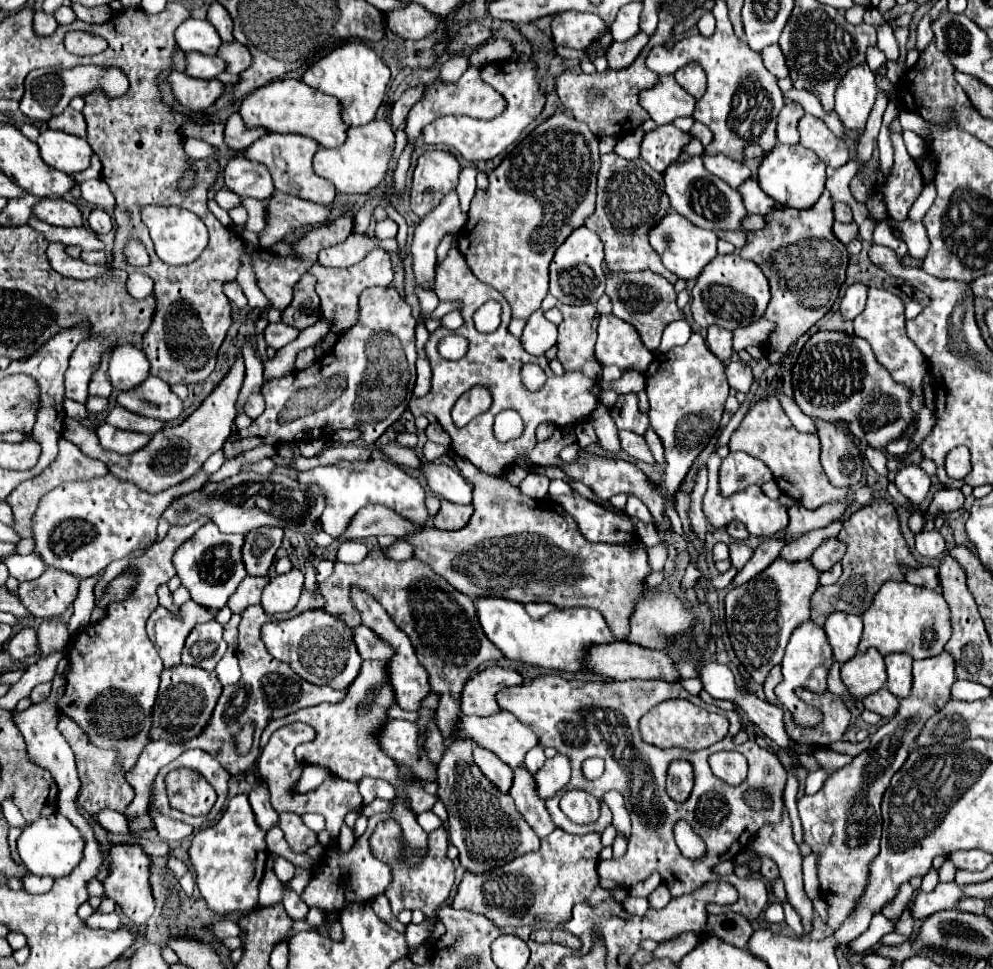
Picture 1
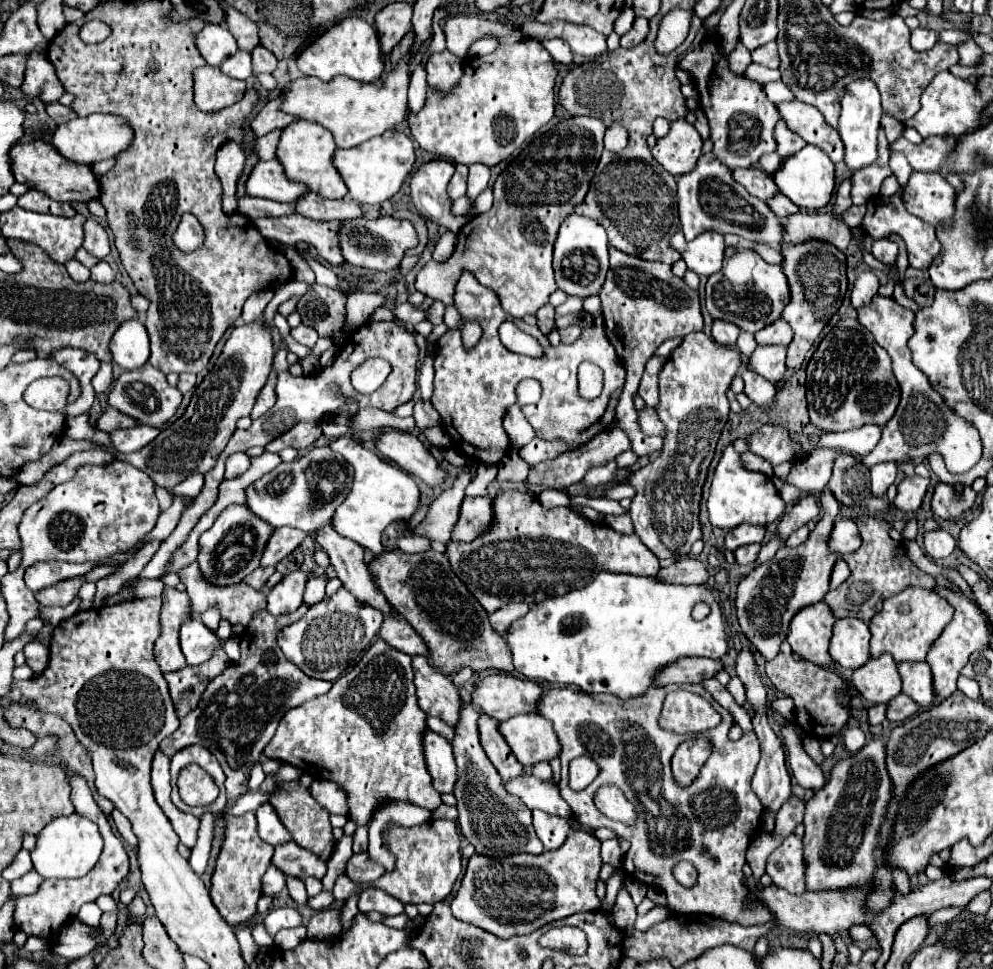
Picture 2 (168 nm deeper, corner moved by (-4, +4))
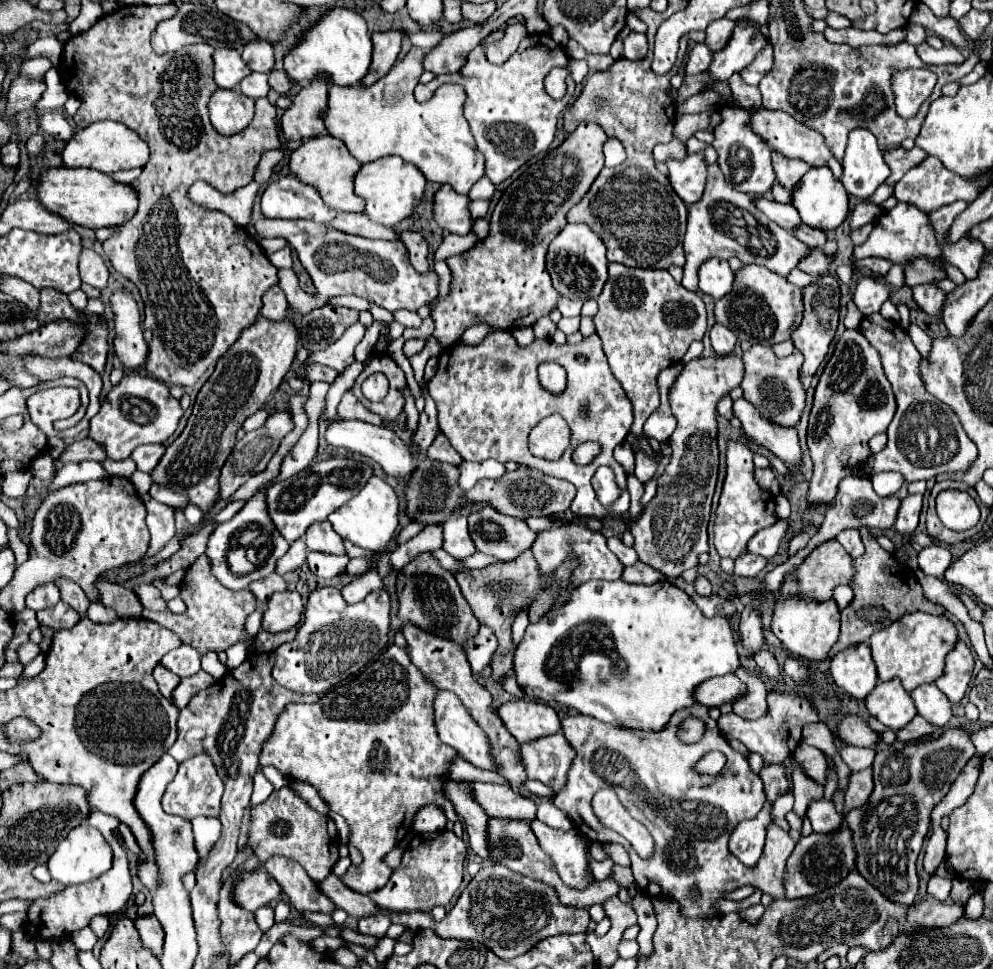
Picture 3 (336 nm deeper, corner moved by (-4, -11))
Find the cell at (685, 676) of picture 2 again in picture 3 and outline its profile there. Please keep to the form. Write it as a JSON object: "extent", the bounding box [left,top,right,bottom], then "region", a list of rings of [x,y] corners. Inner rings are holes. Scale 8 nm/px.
{"extent":[695,676,747,708],"region":[[[717,676],[703,682],[695,690],[695,700],[707,708],[719,708],[723,704],[733,704],[747,694],[747,686],[735,676]]]}

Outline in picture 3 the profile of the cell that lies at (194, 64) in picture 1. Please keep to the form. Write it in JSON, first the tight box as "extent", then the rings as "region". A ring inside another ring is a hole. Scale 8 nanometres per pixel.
{"extent":[239,72,271,98],"region":[[[253,72],[251,76],[247,76],[247,80],[243,80],[243,84],[239,84],[239,90],[249,96],[249,98],[265,98],[271,90],[269,82],[267,82],[267,74],[259,74]]]}

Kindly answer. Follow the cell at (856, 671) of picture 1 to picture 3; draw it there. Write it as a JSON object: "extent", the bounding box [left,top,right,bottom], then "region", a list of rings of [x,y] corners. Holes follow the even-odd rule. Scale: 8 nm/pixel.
{"extent":[867,678,917,732],"region":[[[893,678],[889,682],[879,682],[871,692],[871,696],[867,696],[867,710],[881,724],[885,724],[895,732],[905,728],[917,716],[913,698],[901,686],[899,678]]]}

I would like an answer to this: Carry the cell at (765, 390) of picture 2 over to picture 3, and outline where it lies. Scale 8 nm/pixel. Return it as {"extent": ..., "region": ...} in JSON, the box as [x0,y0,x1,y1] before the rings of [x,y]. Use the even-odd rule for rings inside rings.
{"extent":[733,398,803,466],"region":[[[743,398],[733,400],[733,416],[741,422],[745,434],[757,444],[771,450],[787,466],[801,466],[803,452],[795,428],[775,428],[775,424],[759,420],[759,412],[755,412],[755,408],[751,408],[751,404],[747,404]]]}

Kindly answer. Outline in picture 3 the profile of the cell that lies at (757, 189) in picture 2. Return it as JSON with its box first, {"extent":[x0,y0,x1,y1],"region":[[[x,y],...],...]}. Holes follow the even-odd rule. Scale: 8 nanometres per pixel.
{"extent":[755,198,803,232],"region":[[[757,198],[755,204],[759,204],[759,210],[765,212],[765,216],[771,218],[773,222],[781,224],[781,228],[785,228],[787,232],[795,232],[795,228],[799,228],[803,224],[799,218],[799,212],[795,212],[795,208],[791,204],[779,204],[779,202],[767,200],[767,198]]]}

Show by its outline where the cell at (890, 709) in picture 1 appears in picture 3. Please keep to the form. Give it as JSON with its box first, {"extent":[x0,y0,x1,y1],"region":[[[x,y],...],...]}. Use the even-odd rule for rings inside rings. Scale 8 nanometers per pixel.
{"extent":[897,716,935,742],"region":[[[915,716],[915,720],[911,720],[911,724],[907,724],[907,728],[897,732],[899,742],[917,742],[925,736],[931,736],[935,732],[935,728],[923,718],[923,716]]]}

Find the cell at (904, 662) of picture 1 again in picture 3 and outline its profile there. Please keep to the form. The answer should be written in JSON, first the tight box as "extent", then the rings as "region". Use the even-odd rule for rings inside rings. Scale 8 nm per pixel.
{"extent":[911,684,953,728],"region":[[[935,684],[919,686],[911,692],[911,696],[915,700],[915,706],[917,706],[919,714],[925,720],[929,720],[933,726],[941,728],[951,720],[953,704],[947,700],[947,696]]]}

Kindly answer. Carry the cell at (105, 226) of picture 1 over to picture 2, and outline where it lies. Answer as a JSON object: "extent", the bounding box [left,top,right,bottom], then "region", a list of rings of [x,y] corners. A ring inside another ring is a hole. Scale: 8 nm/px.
{"extent":[83,217,109,259],"region":[[[91,217],[85,223],[85,241],[83,247],[95,255],[97,259],[103,259],[109,255],[109,235],[101,223],[97,223],[95,217]]]}

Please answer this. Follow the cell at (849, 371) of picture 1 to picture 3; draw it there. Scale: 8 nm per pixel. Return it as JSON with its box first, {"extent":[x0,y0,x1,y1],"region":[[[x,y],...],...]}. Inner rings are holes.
{"extent":[807,330,895,504],"region":[[[845,330],[821,374],[809,416],[807,446],[813,460],[813,478],[807,492],[809,504],[835,500],[837,484],[845,476],[861,474],[861,464],[871,456],[871,436],[887,432],[895,408],[895,396],[883,376],[879,354],[859,330]]]}

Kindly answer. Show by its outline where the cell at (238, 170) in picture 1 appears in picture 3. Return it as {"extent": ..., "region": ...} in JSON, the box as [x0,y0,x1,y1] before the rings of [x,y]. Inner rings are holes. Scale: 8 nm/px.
{"extent":[261,176,339,224],"region":[[[281,176],[279,180],[273,180],[261,196],[261,210],[267,218],[309,218],[325,224],[339,214],[323,202],[317,188],[303,184],[295,176]]]}

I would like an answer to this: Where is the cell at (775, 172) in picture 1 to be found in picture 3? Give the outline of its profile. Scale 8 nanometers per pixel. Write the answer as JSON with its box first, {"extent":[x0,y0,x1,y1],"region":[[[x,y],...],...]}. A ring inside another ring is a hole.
{"extent":[793,168,849,230],"region":[[[811,168],[803,176],[803,180],[795,186],[793,206],[797,208],[801,220],[807,226],[819,228],[819,230],[835,230],[837,226],[841,226],[845,222],[845,218],[849,214],[849,196],[847,196],[843,184],[833,178],[829,168]]]}

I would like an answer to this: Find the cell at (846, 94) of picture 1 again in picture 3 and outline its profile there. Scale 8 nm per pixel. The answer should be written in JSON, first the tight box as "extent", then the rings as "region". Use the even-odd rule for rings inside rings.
{"extent":[841,128,891,198],"region":[[[865,128],[851,132],[841,164],[841,184],[855,198],[869,198],[891,176],[891,170],[883,160],[875,136]]]}

